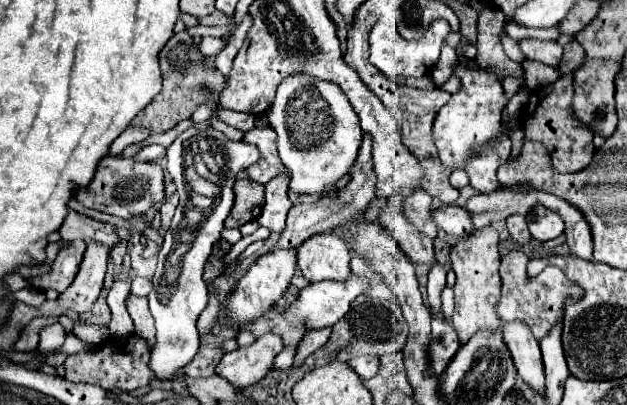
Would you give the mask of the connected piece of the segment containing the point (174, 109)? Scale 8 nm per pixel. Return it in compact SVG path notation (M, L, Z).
M181 31L169 39L169 43L159 53L159 65L163 73L163 89L153 101L131 121L131 127L147 129L151 135L165 133L173 129L179 121L189 119L193 111L209 99L217 99L221 89L225 87L225 77L219 71L209 71L203 63L203 55L199 47L193 43L193 37L187 31Z

